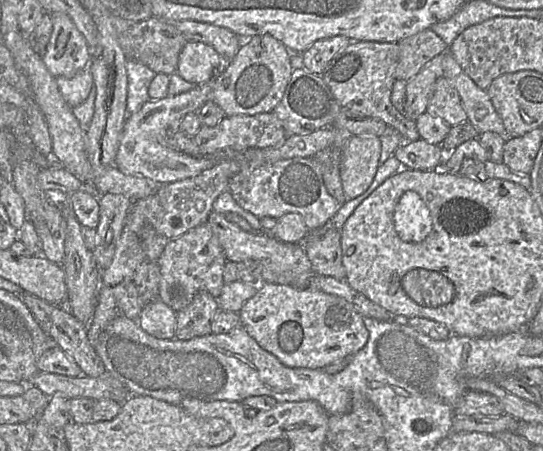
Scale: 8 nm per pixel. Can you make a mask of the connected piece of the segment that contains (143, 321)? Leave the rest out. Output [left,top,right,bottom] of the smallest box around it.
[138,298,177,339]

